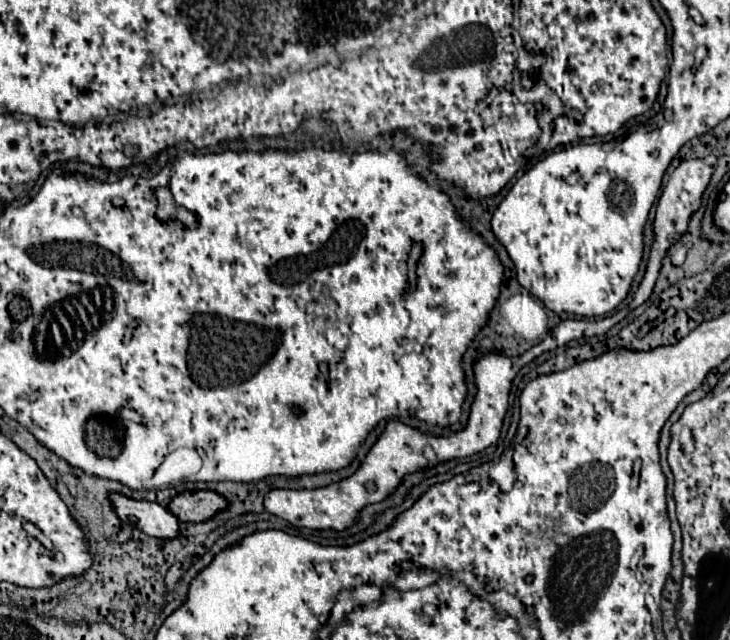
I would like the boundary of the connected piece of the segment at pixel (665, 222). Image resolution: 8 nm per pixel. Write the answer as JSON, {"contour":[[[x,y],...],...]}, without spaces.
{"contour":[[[683,160],[679,164],[679,168],[669,176],[669,182],[667,186],[663,188],[661,196],[659,196],[659,202],[657,202],[657,214],[655,214],[655,220],[653,220],[653,232],[655,232],[655,238],[653,238],[653,246],[651,246],[651,256],[649,256],[649,262],[647,262],[647,270],[645,270],[645,276],[639,284],[639,288],[635,290],[633,294],[633,300],[627,308],[619,310],[615,314],[615,324],[619,320],[623,320],[633,308],[641,306],[653,292],[653,286],[657,282],[657,276],[659,276],[659,268],[661,268],[661,260],[665,256],[665,252],[669,250],[671,244],[677,242],[677,238],[681,234],[687,232],[687,224],[689,224],[689,218],[691,214],[699,208],[699,202],[701,202],[701,194],[703,190],[707,188],[709,184],[709,178],[711,178],[711,166],[707,166],[703,160]]]}

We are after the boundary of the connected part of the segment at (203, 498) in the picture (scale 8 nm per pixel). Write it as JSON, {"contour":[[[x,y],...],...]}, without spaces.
{"contour":[[[195,490],[195,492],[181,492],[171,498],[169,512],[177,516],[181,522],[203,522],[211,518],[217,510],[223,510],[227,502],[223,496],[211,490]]]}

